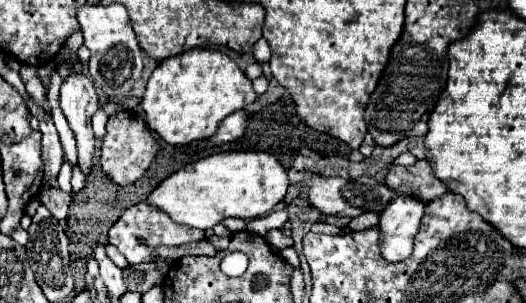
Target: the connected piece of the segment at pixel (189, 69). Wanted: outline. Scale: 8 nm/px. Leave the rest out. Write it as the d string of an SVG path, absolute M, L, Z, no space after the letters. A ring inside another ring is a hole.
M190 49L182 55L164 59L150 75L148 79L148 87L142 99L142 109L146 113L146 121L148 127L152 131L156 131L166 143L170 145L188 145L192 141L200 141L200 139L208 139L212 137L212 133L216 133L216 129L220 127L220 123L224 121L224 117L228 117L230 113L248 107L252 101L256 99L256 93L252 89L250 79L244 77L244 71L236 65L234 59L230 59L226 53L216 51L216 49Z

